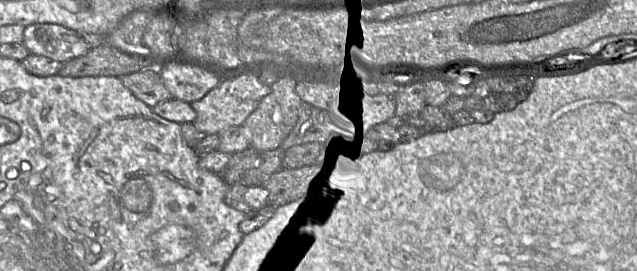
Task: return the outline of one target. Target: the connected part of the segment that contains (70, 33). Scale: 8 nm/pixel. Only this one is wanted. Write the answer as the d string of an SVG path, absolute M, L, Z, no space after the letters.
M33 24L24 29L23 44L31 54L62 63L86 54L91 44L80 32L58 24Z

